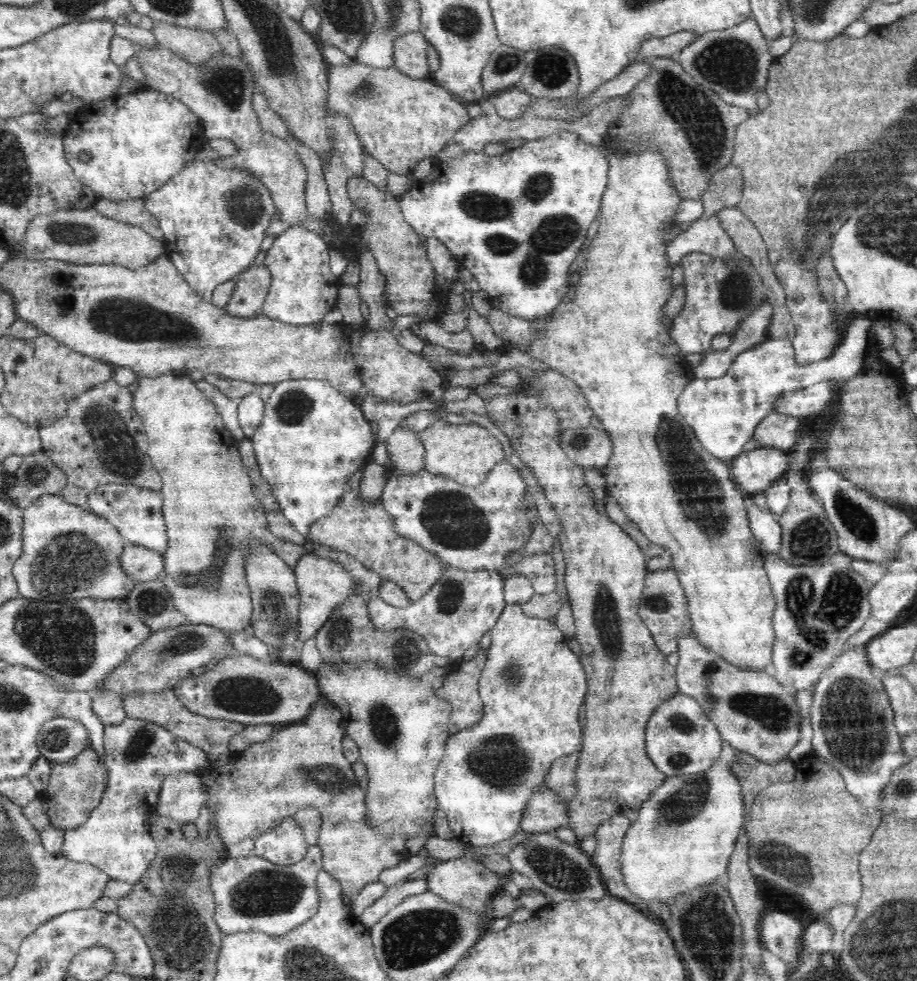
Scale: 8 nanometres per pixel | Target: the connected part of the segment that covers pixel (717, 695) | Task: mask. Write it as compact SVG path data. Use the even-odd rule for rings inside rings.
M693 629L678 637L677 653L679 661L675 666L675 677L679 692L694 697L700 703L706 716L716 725L722 740L729 742L730 746L737 751L754 754L754 757L763 763L774 764L788 757L792 746L798 744L801 718L794 700L794 693L784 691L782 684L775 679L772 671L744 670L742 667L726 661L706 649L694 635Z

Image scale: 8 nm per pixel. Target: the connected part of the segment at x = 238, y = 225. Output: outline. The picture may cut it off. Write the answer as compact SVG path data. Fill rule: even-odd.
M207 141L192 162L188 162L162 188L143 198L146 210L159 220L159 227L163 230L163 238L166 241L166 254L178 252L184 258L184 264L178 266L178 271L206 302L211 302L213 290L219 284L236 279L238 274L254 264L261 251L260 243L265 237L266 229L277 214L270 189L266 188L266 185L245 170L220 168L215 164L218 157L222 156L212 149Z

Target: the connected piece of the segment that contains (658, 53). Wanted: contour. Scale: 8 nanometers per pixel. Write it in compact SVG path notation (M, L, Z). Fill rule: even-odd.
M690 31L678 32L664 38L649 36L642 43L640 59L669 58L674 53L682 53L698 36L696 32Z

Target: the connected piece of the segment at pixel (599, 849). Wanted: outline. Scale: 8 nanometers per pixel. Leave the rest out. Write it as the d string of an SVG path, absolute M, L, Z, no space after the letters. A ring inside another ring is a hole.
M624 812L617 813L610 820L602 822L595 832L596 849L591 861L598 867L606 894L634 904L639 910L650 906L650 903L639 900L624 882L619 856L626 831L630 828L628 817Z

